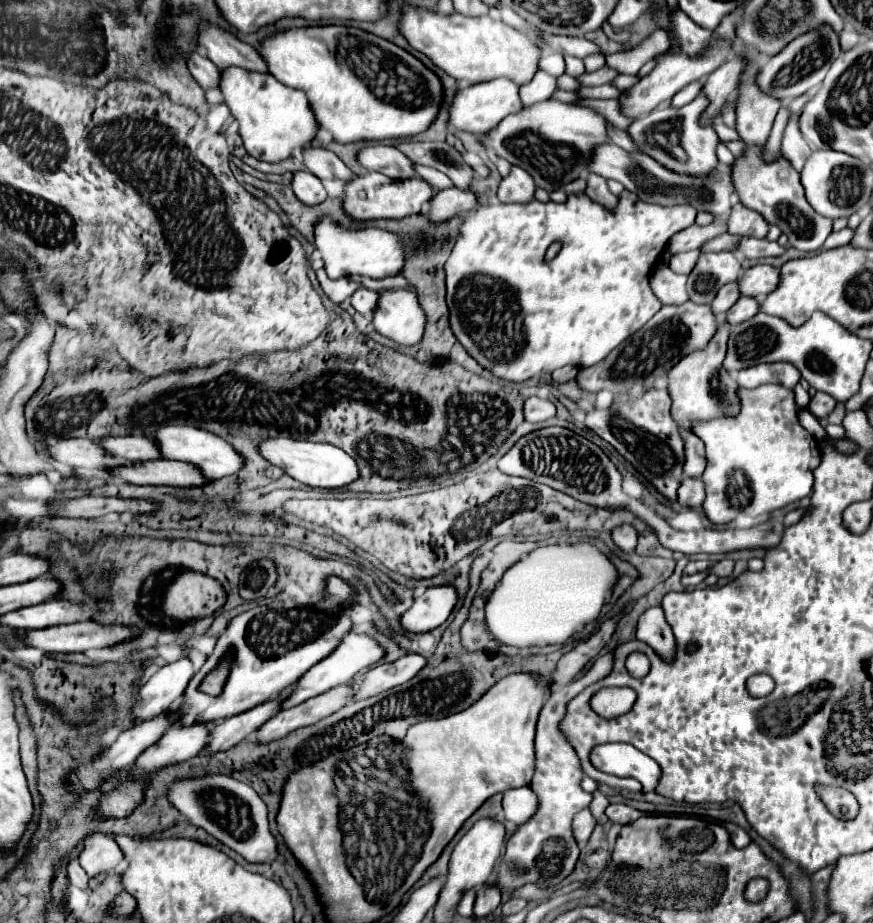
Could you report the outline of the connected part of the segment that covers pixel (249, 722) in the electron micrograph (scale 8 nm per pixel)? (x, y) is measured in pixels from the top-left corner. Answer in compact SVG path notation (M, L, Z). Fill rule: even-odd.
M286 689L278 699L274 701L268 701L268 703L262 703L262 705L256 705L240 715L234 715L234 717L228 717L220 723L216 723L212 727L212 741L208 741L208 749L204 749L208 755L216 753L216 749L224 751L224 749L230 749L232 745L238 745L242 743L248 735L252 735L264 721L268 721L274 713L278 713L278 703L282 697L286 697L290 693L290 689Z

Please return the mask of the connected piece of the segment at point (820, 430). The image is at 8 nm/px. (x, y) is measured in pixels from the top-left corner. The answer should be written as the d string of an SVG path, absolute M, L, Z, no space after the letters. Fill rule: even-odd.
M807 409L801 410L798 414L798 418L800 424L817 440L831 439L819 421Z

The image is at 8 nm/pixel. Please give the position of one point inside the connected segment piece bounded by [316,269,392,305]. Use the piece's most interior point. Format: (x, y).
(338, 290)

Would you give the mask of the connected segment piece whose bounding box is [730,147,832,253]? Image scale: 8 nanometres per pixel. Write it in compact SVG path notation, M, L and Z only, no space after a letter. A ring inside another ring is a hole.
M748 147L746 153L734 161L732 171L736 193L740 201L758 211L770 225L778 225L782 233L788 235L788 241L794 249L800 251L818 251L826 237L832 233L832 219L820 217L806 201L804 197L804 187L800 183L800 173L796 173L786 159L778 159L772 165L766 165L760 159L760 147ZM756 179L758 179L758 189L756 189Z

